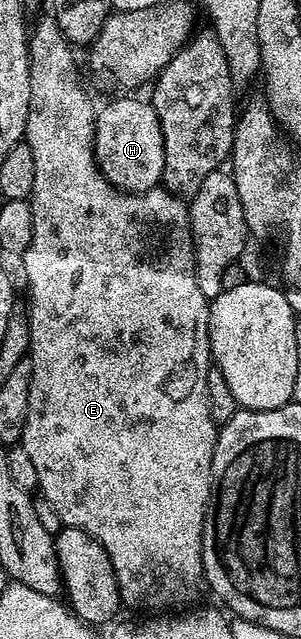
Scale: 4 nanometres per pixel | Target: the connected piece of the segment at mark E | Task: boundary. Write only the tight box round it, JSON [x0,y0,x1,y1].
[19,17,218,612]

